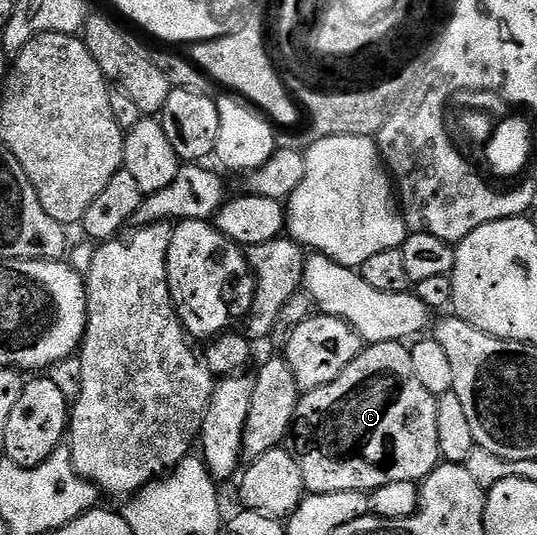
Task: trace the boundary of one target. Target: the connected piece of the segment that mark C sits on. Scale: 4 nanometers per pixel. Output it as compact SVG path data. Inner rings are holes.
M372 342L369 343L332 384L324 384L324 388L307 390L298 399L298 407L294 413L294 422L290 426L288 435L288 449L290 455L300 464L300 472L304 476L304 484L311 494L327 494L328 492L352 492L353 490L364 490L373 492L379 490L384 484L400 484L401 482L421 483L440 464L442 453L440 452L440 435L436 432L436 404L438 399L428 388L420 384L416 376L410 346L401 342Z

